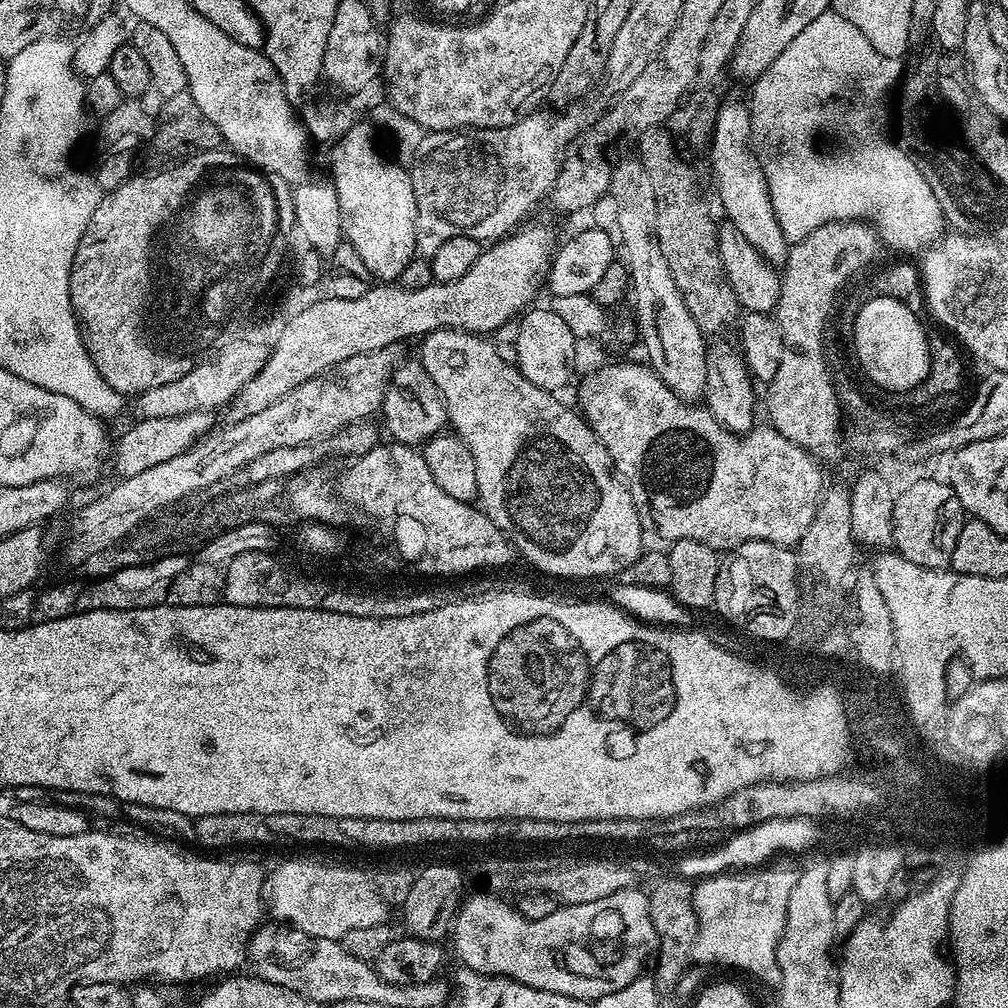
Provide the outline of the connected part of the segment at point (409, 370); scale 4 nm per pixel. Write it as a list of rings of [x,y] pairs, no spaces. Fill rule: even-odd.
[[[405,359],[392,372],[392,381],[384,395],[382,417],[393,441],[397,444],[423,446],[431,436],[438,436],[449,427],[448,411],[440,396],[438,386],[426,374],[419,359]]]

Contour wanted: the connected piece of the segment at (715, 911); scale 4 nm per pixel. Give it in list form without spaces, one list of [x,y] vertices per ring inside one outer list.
[[[772,867],[732,870],[701,879],[695,885],[691,898],[692,909],[696,912],[696,931],[692,941],[692,960],[695,963],[741,968],[757,976],[764,984],[779,985],[776,947],[786,926],[786,906],[797,873],[788,868]]]

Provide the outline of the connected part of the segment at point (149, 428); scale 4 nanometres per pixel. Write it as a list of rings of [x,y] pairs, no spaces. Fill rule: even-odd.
[[[205,410],[202,412],[191,412],[190,414],[180,414],[174,418],[140,418],[132,424],[120,436],[120,441],[114,444],[114,460],[116,456],[116,476],[123,478],[142,474],[142,470],[150,470],[150,466],[158,466],[158,462],[170,462],[170,458],[178,458],[178,454],[189,452],[197,440],[208,435],[213,431],[213,413]]]

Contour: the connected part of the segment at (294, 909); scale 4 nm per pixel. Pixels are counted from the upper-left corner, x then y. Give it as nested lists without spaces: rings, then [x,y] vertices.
[[[284,860],[273,872],[267,873],[264,881],[264,898],[269,909],[272,908],[298,932],[305,932],[314,938],[330,938],[343,941],[350,930],[362,926],[378,926],[389,919],[390,906],[376,893],[375,883],[364,872],[347,868],[344,864],[323,864],[320,860]]]

